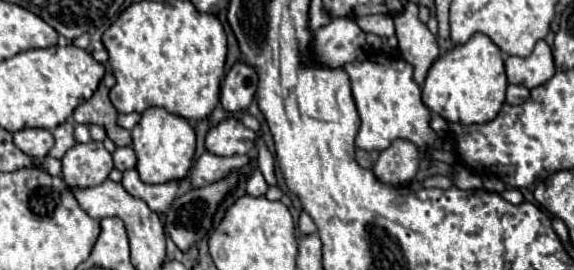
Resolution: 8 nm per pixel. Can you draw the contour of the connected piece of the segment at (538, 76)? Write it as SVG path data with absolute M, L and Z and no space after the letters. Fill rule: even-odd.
M539 40L533 52L525 58L509 56L505 60L505 70L509 84L519 84L529 90L545 84L557 72L553 64L551 48L545 44L545 40Z

